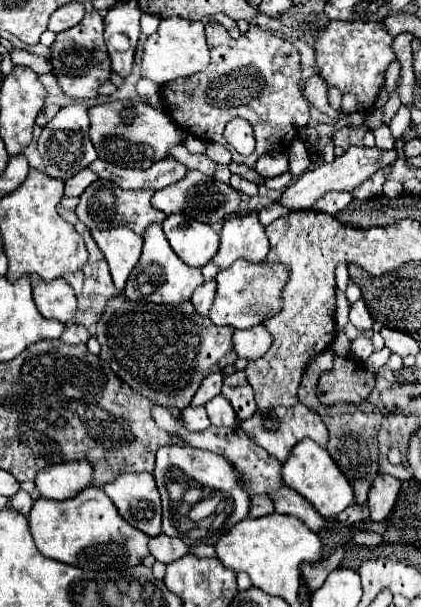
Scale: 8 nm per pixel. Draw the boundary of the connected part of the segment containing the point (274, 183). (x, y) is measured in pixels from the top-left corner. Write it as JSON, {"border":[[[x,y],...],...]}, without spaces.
{"border":[[[285,172],[285,174],[281,174],[281,176],[277,176],[277,178],[267,178],[267,180],[263,180],[263,184],[269,188],[269,190],[283,190],[283,188],[287,188],[289,184],[291,184],[291,174],[289,172]]]}

